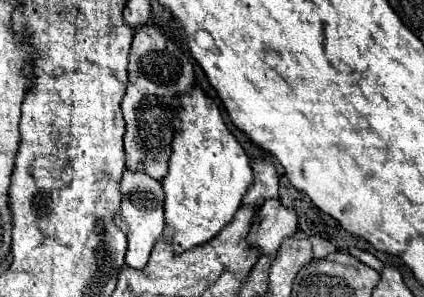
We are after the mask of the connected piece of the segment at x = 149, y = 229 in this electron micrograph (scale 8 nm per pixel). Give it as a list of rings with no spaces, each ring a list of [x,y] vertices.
[[[125,167],[123,177],[119,181],[119,189],[121,189],[123,199],[121,199],[121,209],[115,215],[115,221],[125,231],[127,239],[129,239],[129,247],[127,247],[127,253],[125,253],[125,263],[133,269],[143,269],[155,241],[161,237],[163,227],[165,227],[165,221],[163,221],[165,193],[163,193],[161,181],[149,177],[145,171],[133,171],[133,169],[127,169],[127,167]]]

